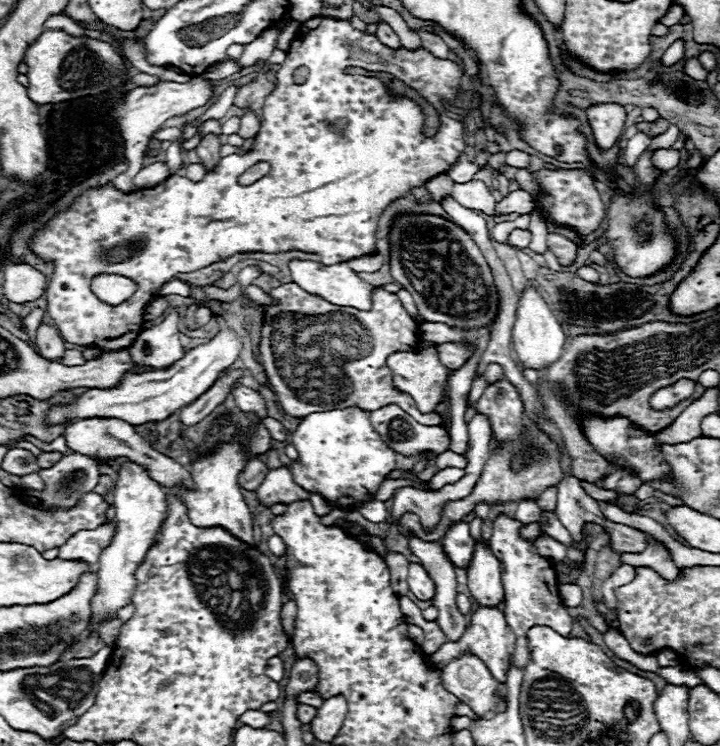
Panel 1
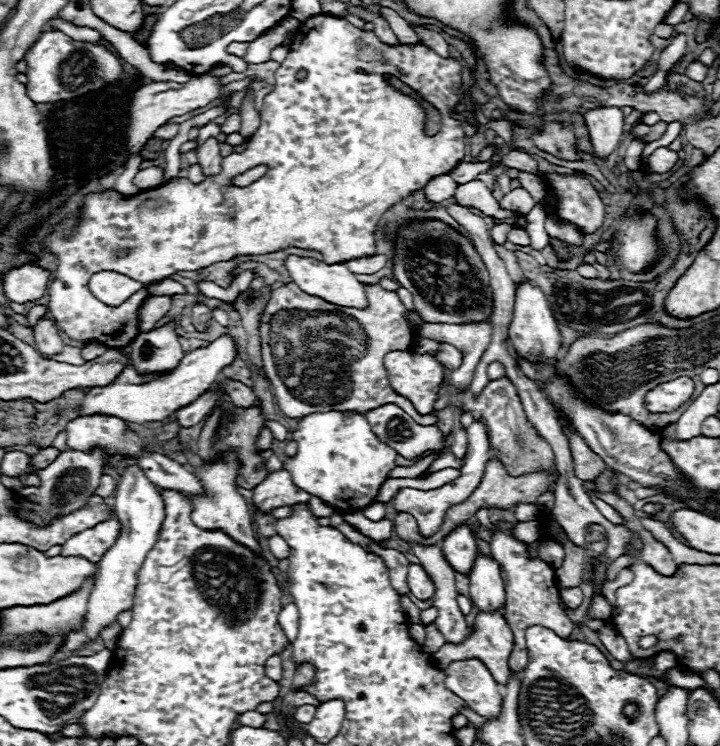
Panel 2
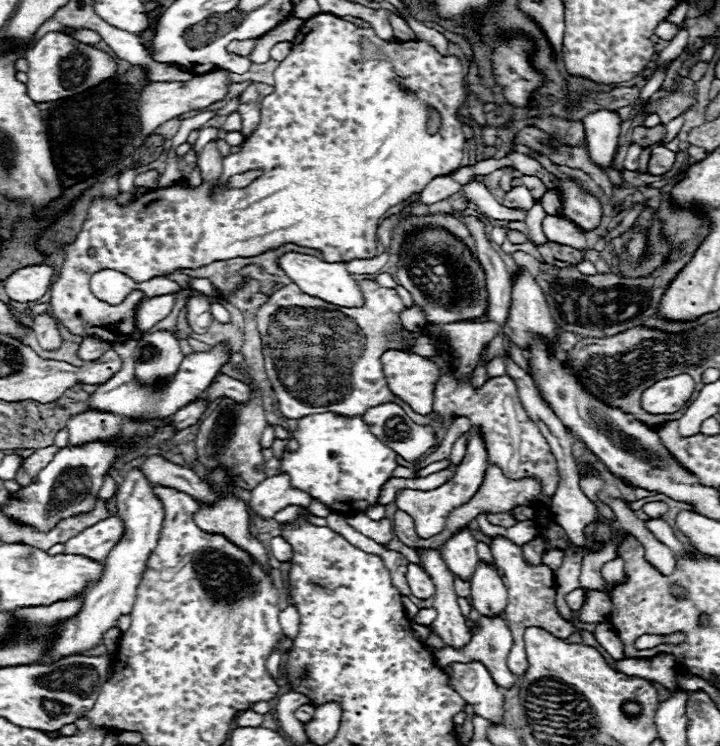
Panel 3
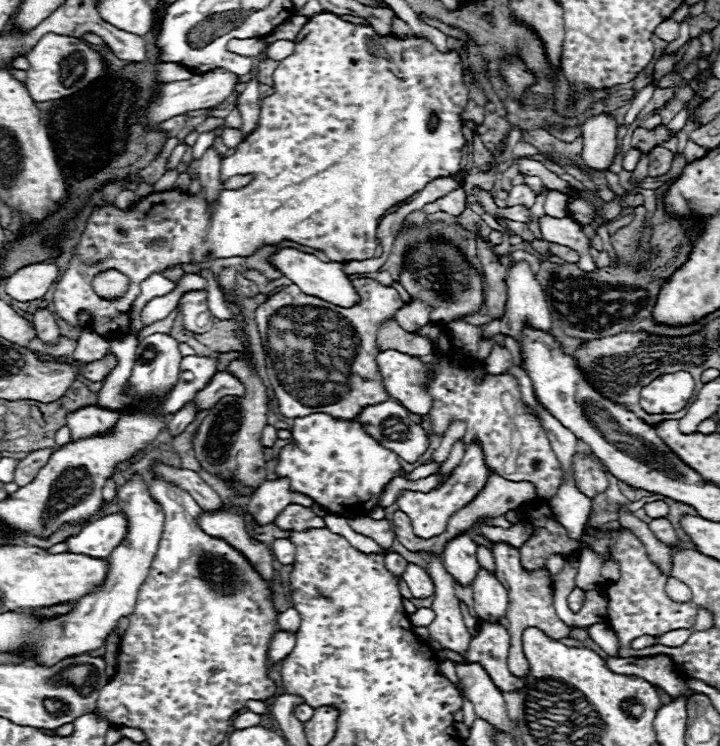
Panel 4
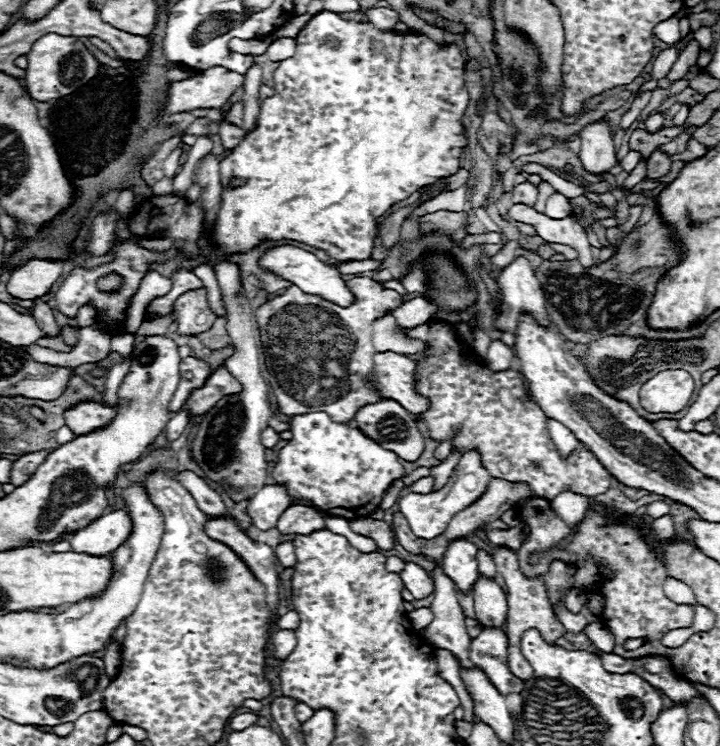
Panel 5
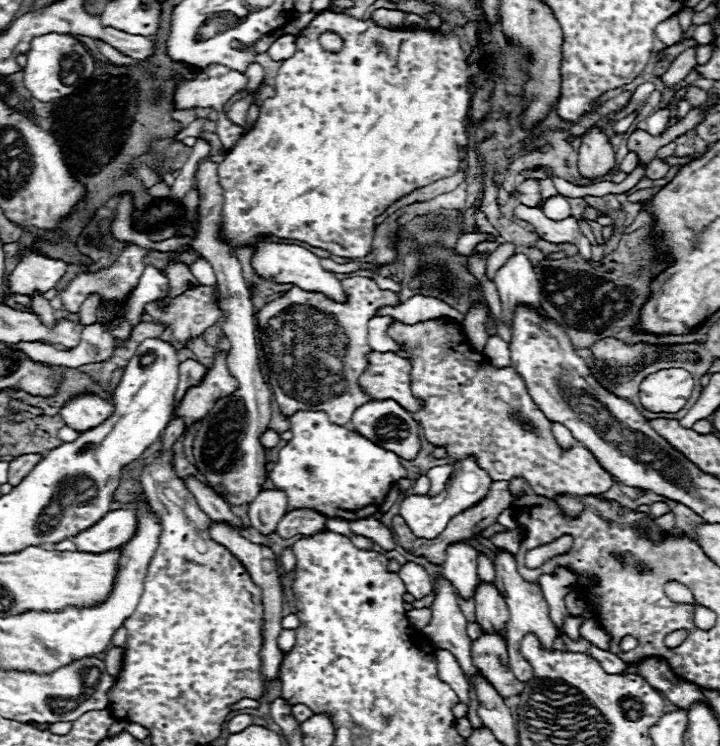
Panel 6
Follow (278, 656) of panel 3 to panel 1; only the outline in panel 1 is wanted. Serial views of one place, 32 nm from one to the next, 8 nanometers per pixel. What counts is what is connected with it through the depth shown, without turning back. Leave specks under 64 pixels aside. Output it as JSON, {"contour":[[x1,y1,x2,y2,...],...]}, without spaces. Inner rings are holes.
{"contour":[[274,656,274,658,268,660,266,676,270,676,274,682,280,682,280,680,282,680,282,676,284,676,284,666,282,666,282,660,280,660,278,656]]}

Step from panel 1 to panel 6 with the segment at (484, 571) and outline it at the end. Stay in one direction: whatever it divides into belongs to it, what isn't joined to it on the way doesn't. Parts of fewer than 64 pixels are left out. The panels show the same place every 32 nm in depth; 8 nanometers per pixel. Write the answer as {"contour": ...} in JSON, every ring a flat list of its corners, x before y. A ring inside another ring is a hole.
{"contour":[[480,582,476,594,476,622,480,624,482,632,502,632,508,626,508,608,500,592,494,584]]}

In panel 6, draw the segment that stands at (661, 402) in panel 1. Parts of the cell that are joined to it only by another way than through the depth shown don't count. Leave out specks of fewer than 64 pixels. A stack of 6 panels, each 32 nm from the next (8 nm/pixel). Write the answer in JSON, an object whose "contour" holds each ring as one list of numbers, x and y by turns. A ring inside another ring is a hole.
{"contour":[[666,368,642,380,640,404,650,412,681,410,694,387,691,374,682,368]]}

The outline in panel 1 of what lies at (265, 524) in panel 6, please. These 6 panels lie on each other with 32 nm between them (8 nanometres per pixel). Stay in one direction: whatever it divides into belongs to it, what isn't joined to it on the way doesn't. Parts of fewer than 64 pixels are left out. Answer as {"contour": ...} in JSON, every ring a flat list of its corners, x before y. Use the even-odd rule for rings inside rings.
{"contour":[[282,466,266,474,264,482,256,490,256,498,262,506,270,508,274,504,292,504,294,500,308,500,310,492,302,490,294,482,292,472,286,466]]}

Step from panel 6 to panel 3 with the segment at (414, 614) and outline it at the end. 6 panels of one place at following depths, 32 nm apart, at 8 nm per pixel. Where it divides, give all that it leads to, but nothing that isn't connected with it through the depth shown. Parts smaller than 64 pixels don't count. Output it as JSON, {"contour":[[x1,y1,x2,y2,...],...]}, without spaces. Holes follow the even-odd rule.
{"contour":[[422,608,416,616,414,616,414,622,416,624,422,624,422,626,430,626,436,618,436,610,434,608]]}

